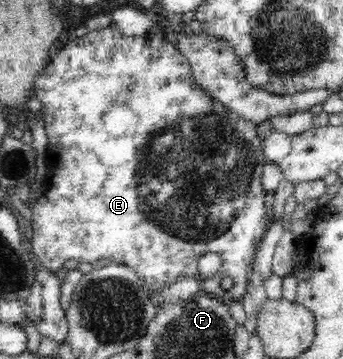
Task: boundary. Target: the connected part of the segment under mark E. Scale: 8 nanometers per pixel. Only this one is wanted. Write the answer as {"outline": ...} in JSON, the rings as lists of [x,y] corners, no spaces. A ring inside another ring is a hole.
{"outline":[[[110,24],[105,28],[89,31],[81,37],[71,38],[67,45],[52,52],[46,67],[36,80],[34,97],[41,102],[38,108],[45,114],[44,125],[49,137],[48,150],[45,153],[47,175],[41,185],[41,197],[33,207],[35,237],[32,250],[35,253],[33,257],[41,259],[41,265],[56,272],[69,259],[91,264],[98,259],[110,259],[111,263],[126,265],[135,271],[142,279],[144,290],[151,294],[173,283],[179,276],[195,278],[197,261],[205,253],[213,252],[221,255],[222,265],[213,277],[199,280],[199,287],[210,296],[221,298],[228,303],[241,301],[248,287],[247,270],[251,268],[259,242],[273,221],[273,215],[265,209],[266,192],[262,186],[262,171],[266,164],[263,142],[257,135],[257,124],[241,119],[229,109],[223,109],[221,103],[212,100],[199,85],[195,84],[190,64],[183,56],[183,52],[179,51],[168,29],[159,34],[127,37],[117,26]],[[224,277],[231,277],[234,281],[234,286],[230,290],[220,286]]]}

